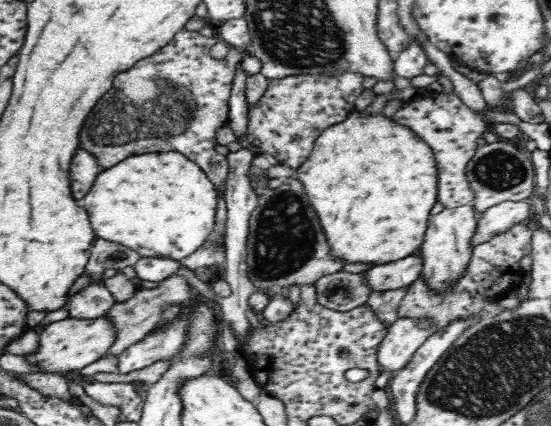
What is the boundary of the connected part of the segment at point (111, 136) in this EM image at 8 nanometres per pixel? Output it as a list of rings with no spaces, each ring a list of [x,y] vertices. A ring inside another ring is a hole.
[[[244,18],[231,19],[221,23],[217,26],[216,34],[211,37],[205,37],[199,31],[190,31],[186,28],[180,29],[180,31],[178,31],[178,33],[176,33],[176,35],[172,38],[172,41],[167,43],[164,47],[161,47],[156,53],[154,53],[154,55],[141,59],[138,63],[136,63],[136,65],[134,65],[134,67],[132,67],[132,69],[128,69],[128,71],[116,75],[112,82],[111,89],[98,100],[98,103],[96,103],[96,105],[91,109],[88,117],[85,117],[84,125],[79,133],[80,149],[90,151],[90,153],[96,157],[98,165],[102,165],[102,167],[106,167],[106,169],[110,169],[110,167],[118,165],[120,161],[124,161],[124,159],[128,159],[128,157],[134,157],[134,155],[178,151],[178,153],[182,153],[184,157],[192,159],[192,161],[194,161],[194,163],[196,163],[196,165],[198,165],[198,167],[200,167],[200,169],[208,175],[208,179],[210,179],[214,184],[219,197],[224,197],[226,191],[226,179],[228,179],[230,168],[228,167],[227,156],[218,154],[216,151],[216,147],[219,145],[216,133],[218,133],[218,129],[228,124],[229,101],[230,95],[232,95],[235,67],[242,62],[245,52],[248,50],[248,47],[250,47],[250,43],[252,43],[252,34],[250,34],[250,28]],[[222,40],[230,46],[229,52],[223,60],[214,59],[210,56],[208,49]]]

